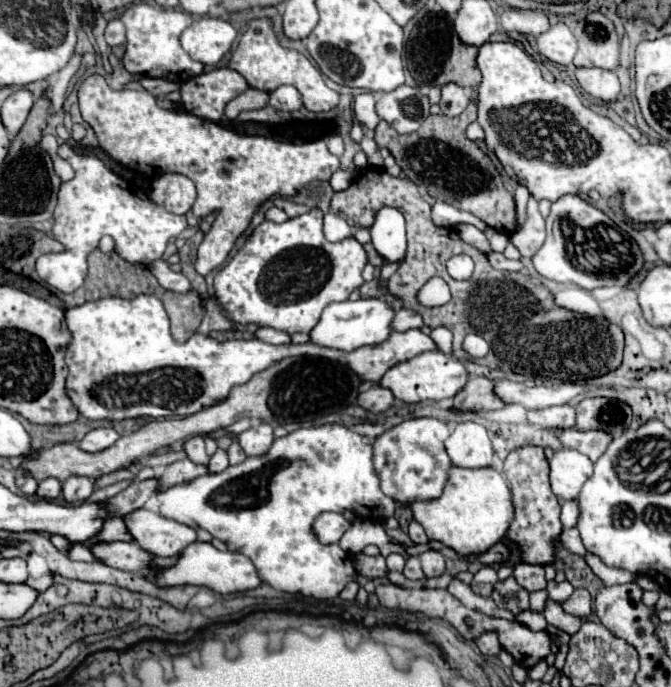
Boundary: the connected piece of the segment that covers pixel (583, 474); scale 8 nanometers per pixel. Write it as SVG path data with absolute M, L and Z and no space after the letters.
M562 449L556 451L550 459L550 483L552 491L560 501L578 499L582 485L592 477L592 461L574 451Z

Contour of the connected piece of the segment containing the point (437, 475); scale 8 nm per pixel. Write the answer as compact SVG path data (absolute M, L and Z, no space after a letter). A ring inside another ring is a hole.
M420 417L402 421L400 425L376 437L372 443L374 449L372 461L384 495L392 497L400 505L438 499L444 491L444 483L448 481L448 471L452 467L452 461L444 447L448 435L450 431L446 423L432 417Z

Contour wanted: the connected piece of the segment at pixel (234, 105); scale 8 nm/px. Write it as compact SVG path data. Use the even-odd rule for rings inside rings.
M248 89L242 95L238 95L236 99L232 99L226 105L226 117L234 119L238 113L248 111L248 109L262 109L268 105L268 93L266 91L258 91L258 89Z

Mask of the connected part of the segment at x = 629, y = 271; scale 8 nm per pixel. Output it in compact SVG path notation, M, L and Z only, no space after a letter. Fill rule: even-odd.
M564 195L552 203L550 215L546 217L546 243L532 257L532 263L546 279L574 283L588 291L598 287L624 287L644 267L638 243L578 195Z

